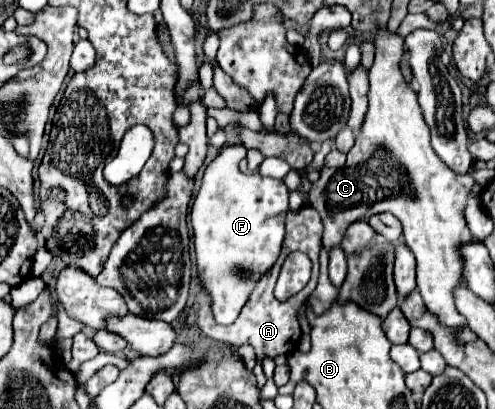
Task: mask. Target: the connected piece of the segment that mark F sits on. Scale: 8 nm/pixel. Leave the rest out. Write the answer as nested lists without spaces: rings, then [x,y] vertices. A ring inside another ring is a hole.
[[[242,144],[224,146],[208,164],[190,212],[198,276],[212,294],[212,312],[218,324],[232,324],[238,318],[254,280],[278,260],[284,240],[288,188],[282,180],[244,174],[240,170],[244,158],[246,148]]]

